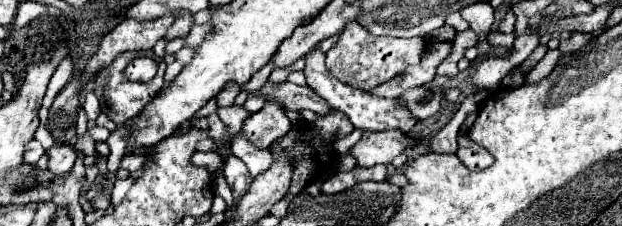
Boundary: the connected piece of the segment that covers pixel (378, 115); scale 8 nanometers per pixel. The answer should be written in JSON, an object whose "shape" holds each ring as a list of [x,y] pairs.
{"shape":[[[316,47],[306,55],[306,67],[304,67],[304,75],[306,75],[306,83],[312,91],[316,91],[332,109],[342,111],[348,115],[348,119],[352,121],[352,125],[356,129],[362,131],[386,131],[386,129],[400,129],[402,133],[412,131],[412,127],[418,123],[418,119],[410,113],[410,109],[406,109],[404,101],[398,99],[388,99],[388,97],[374,97],[366,91],[354,89],[350,85],[340,83],[336,77],[332,77],[324,65],[326,55]]]}

